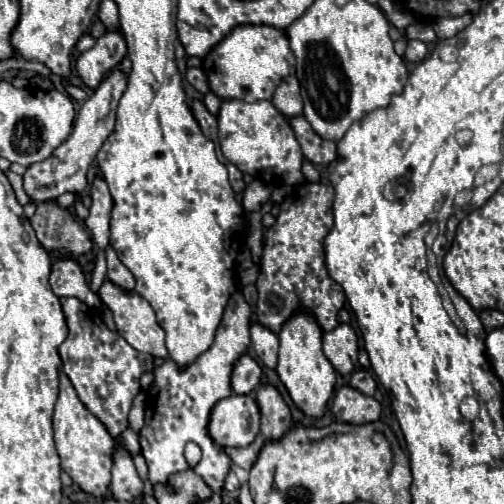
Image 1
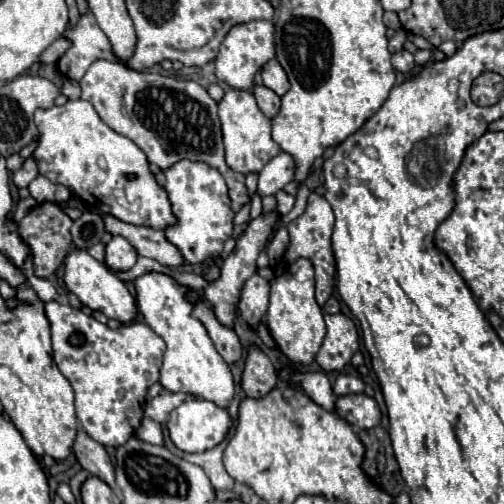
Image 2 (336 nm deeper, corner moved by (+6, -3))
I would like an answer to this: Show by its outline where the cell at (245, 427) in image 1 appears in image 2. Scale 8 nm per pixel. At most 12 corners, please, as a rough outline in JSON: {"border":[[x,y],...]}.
{"border":[[186,400],[168,416],[182,452],[220,444],[232,426],[224,408]]}

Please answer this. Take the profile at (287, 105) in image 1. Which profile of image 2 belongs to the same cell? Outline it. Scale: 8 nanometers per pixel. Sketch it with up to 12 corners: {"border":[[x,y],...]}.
{"border":[[278,60],[264,64],[264,86],[284,96],[290,88]]}

